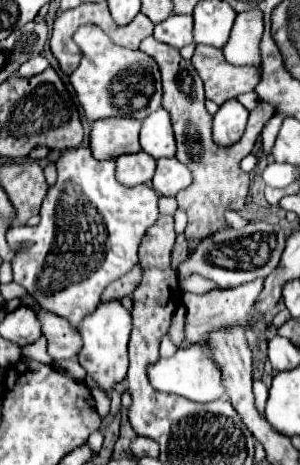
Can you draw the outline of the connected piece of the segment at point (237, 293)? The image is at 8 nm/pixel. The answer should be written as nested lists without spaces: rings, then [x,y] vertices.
[[[255,279],[251,283],[245,283],[245,285],[239,285],[239,287],[233,287],[233,289],[215,289],[215,291],[209,291],[209,293],[203,293],[203,295],[193,295],[190,292],[183,292],[182,300],[187,307],[187,325],[185,325],[185,343],[183,347],[187,345],[193,345],[193,343],[201,343],[205,347],[205,351],[209,353],[211,357],[211,351],[207,347],[207,333],[211,329],[217,329],[221,325],[227,325],[227,323],[235,323],[239,327],[247,327],[251,329],[251,317],[255,315],[255,297],[259,297],[263,289],[263,279]]]

